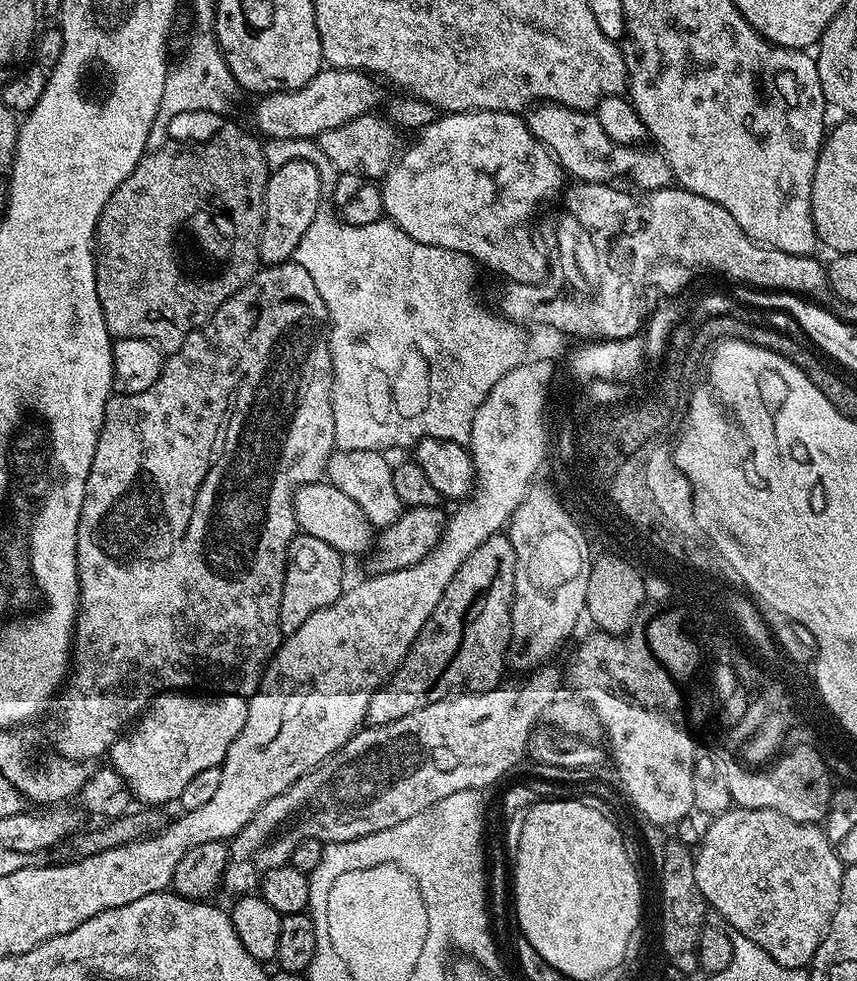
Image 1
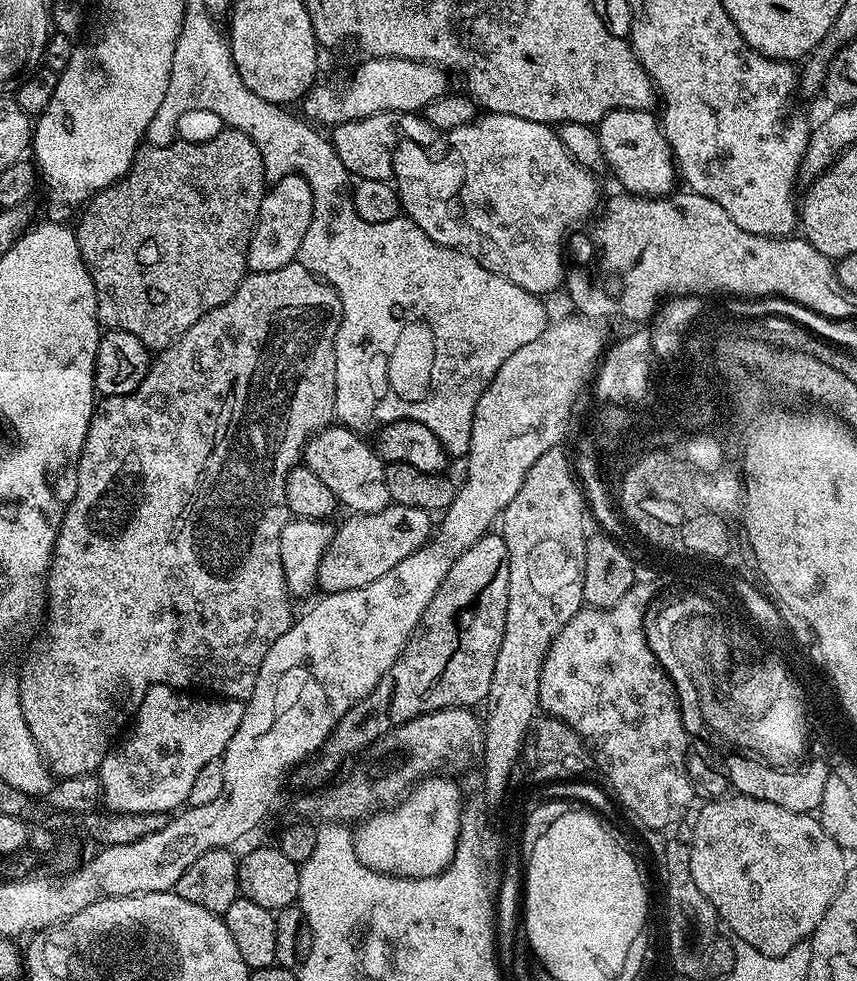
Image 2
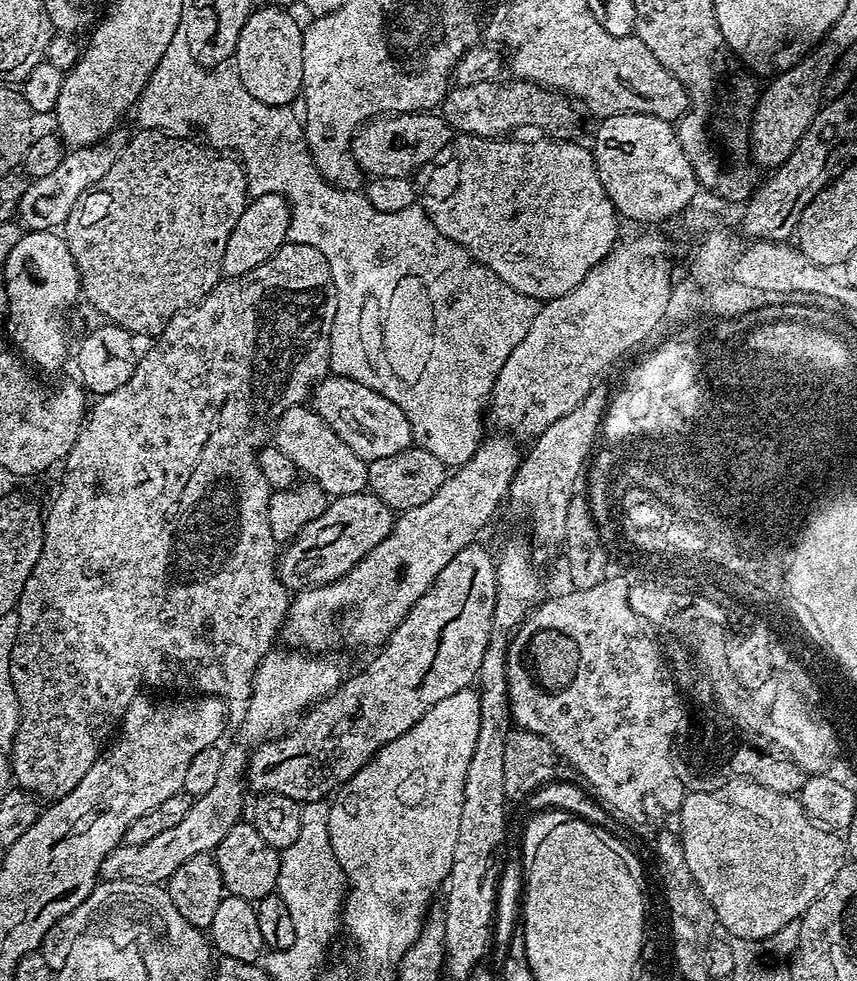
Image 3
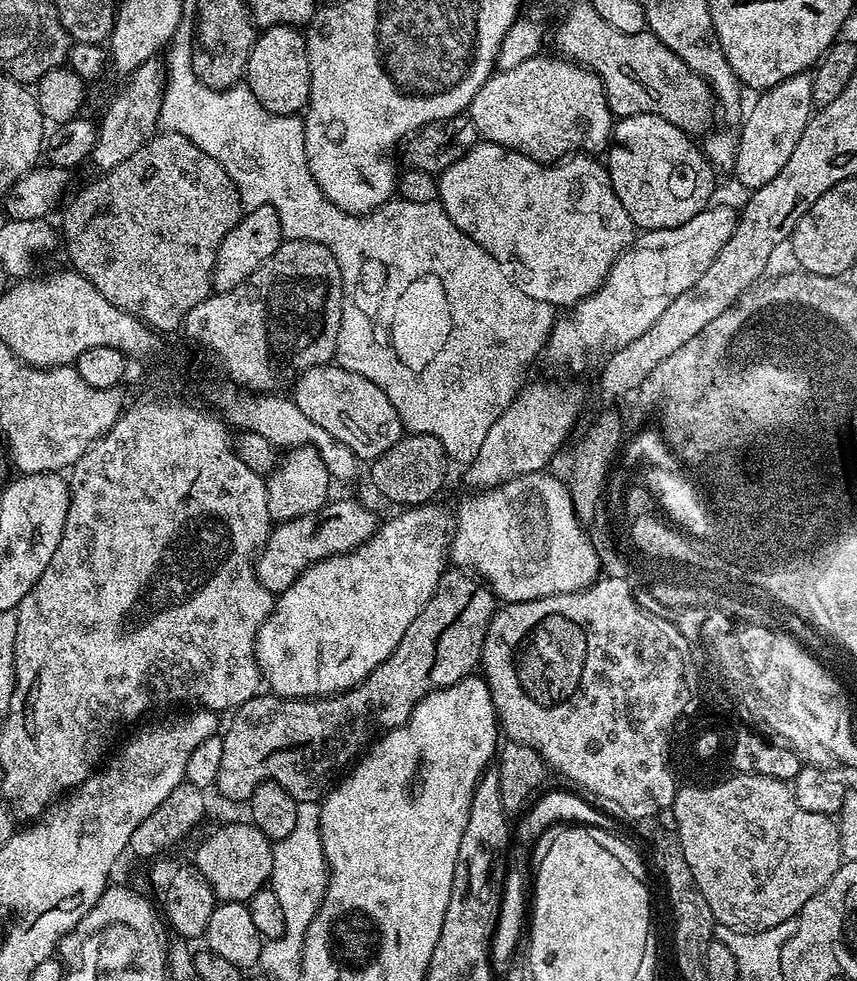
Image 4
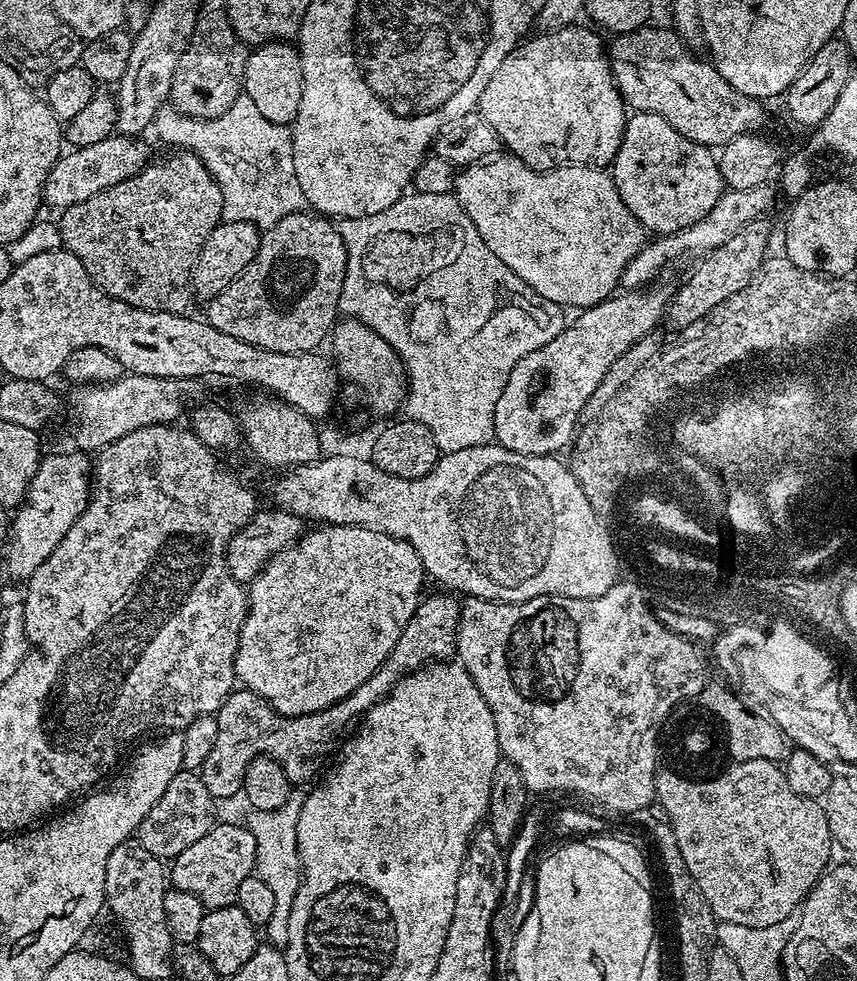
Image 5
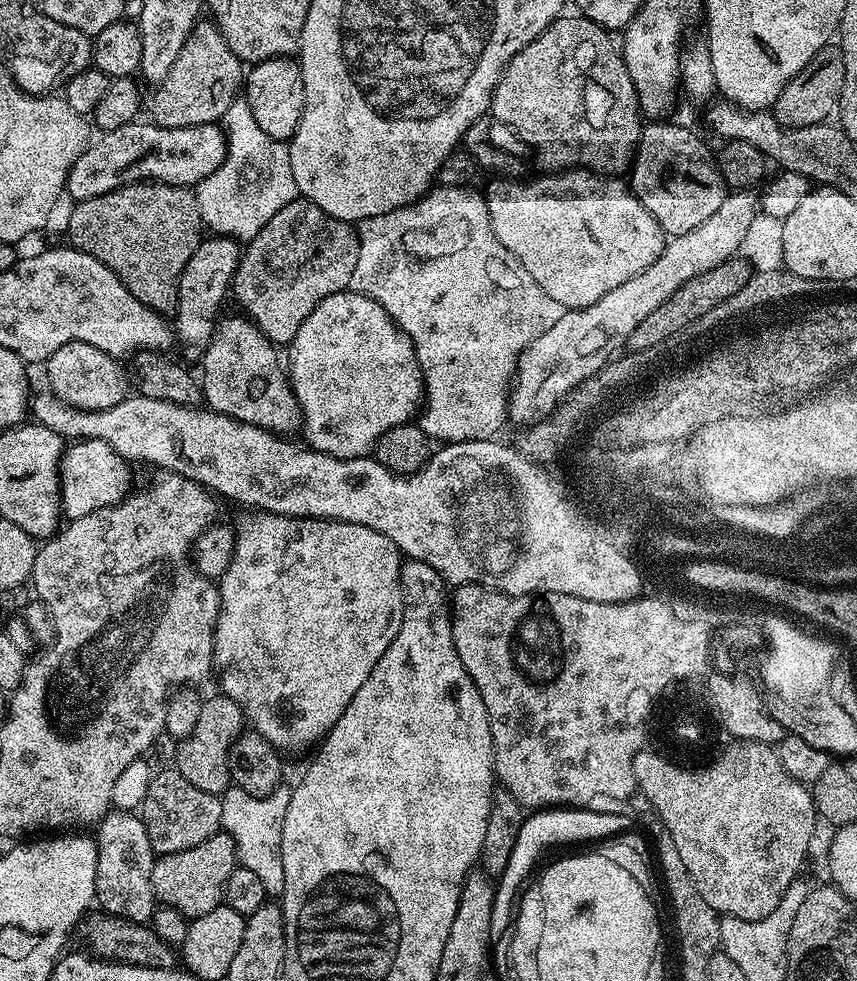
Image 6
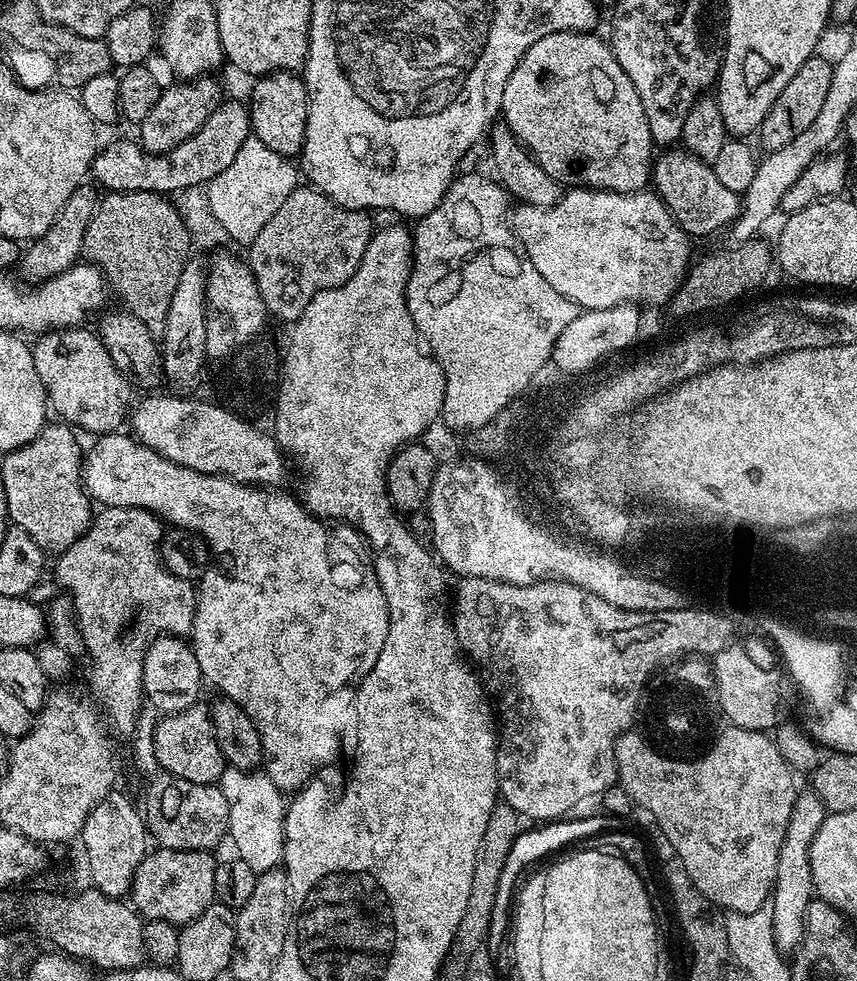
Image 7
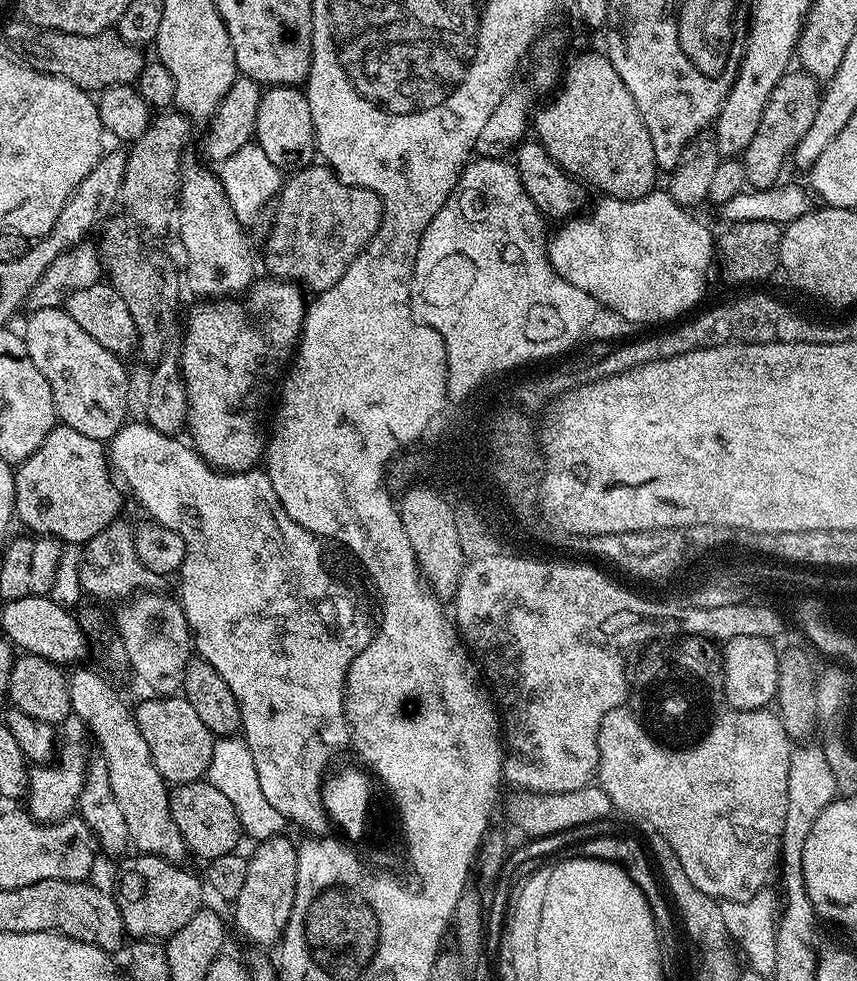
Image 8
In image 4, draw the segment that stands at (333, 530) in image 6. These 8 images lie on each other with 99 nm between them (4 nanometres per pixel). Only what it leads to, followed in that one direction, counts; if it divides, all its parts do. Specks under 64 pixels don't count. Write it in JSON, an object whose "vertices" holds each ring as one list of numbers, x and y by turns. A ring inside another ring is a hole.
{"vertices":[[429,502,419,506,408,506,397,511,400,513,393,520,386,521,385,524,383,521,367,542,358,545,352,552,343,552,340,556,331,556,325,560,319,560,316,564,311,564,289,588,275,597,273,610,266,618,266,622,262,622,256,635,256,664,260,668,263,683,267,687,269,684,272,687,269,689,275,695,281,698,335,696,338,692,345,692,347,688,360,684,378,665,386,662,386,658,390,658,390,654,398,646,398,642,402,642,402,634,406,634,410,622,414,622,414,618,418,618,418,614,426,606,426,602,430,602,441,576,446,571,444,552,446,556,450,548,450,520,448,524,447,514,438,505,439,503]]}

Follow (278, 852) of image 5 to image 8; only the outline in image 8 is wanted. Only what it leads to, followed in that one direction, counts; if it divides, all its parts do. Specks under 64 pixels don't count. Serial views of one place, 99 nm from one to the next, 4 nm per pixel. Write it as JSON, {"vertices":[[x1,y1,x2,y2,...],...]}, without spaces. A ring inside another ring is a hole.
{"vertices":[[239,735,226,736,213,743,206,780,222,794,226,794,226,798,232,796,230,803,237,808,237,816,244,830,260,828,260,840,268,840,271,836,279,836,285,831,285,818,278,814,278,810,274,810,274,806,270,806,270,801,262,795,258,770,254,770,254,757,250,755,248,743]]}

